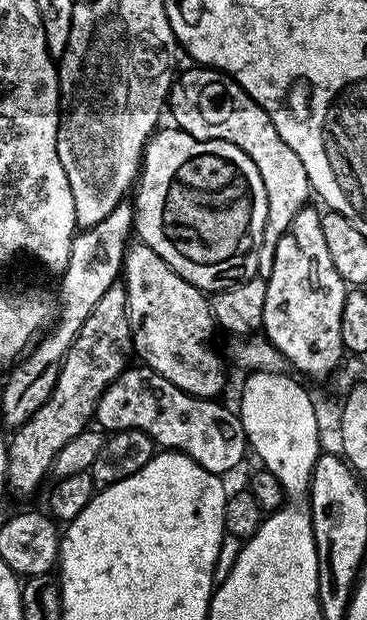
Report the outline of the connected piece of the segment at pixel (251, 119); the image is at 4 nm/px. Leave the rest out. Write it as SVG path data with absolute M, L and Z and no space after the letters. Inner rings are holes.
M191 66L188 72L180 71L169 93L169 116L170 112L175 119L172 120L174 127L185 134L198 140L228 140L253 158L253 166L257 166L257 174L261 174L267 199L265 230L257 249L257 266L260 276L270 276L277 242L285 230L289 230L296 214L308 207L310 200L307 199L313 196L309 174L305 174L301 158L297 158L289 142L277 134L277 126L273 126L263 107L226 72L217 68Z

